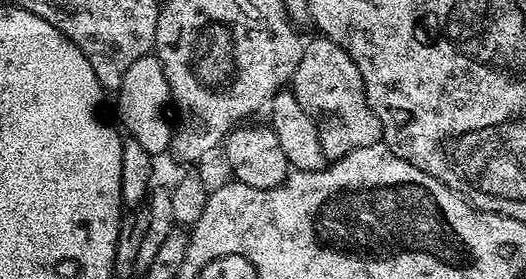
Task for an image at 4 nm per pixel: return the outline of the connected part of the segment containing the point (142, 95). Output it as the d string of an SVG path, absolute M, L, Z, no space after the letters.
M150 54L139 58L139 62L131 62L131 66L127 66L127 74L123 74L123 82L115 89L115 96L117 116L122 124L120 127L127 133L128 139L139 142L139 146L143 146L143 150L147 150L154 158L160 157L160 152L168 153L175 128L169 125L165 117L165 111L171 108L169 87L163 66L157 61L156 55Z

